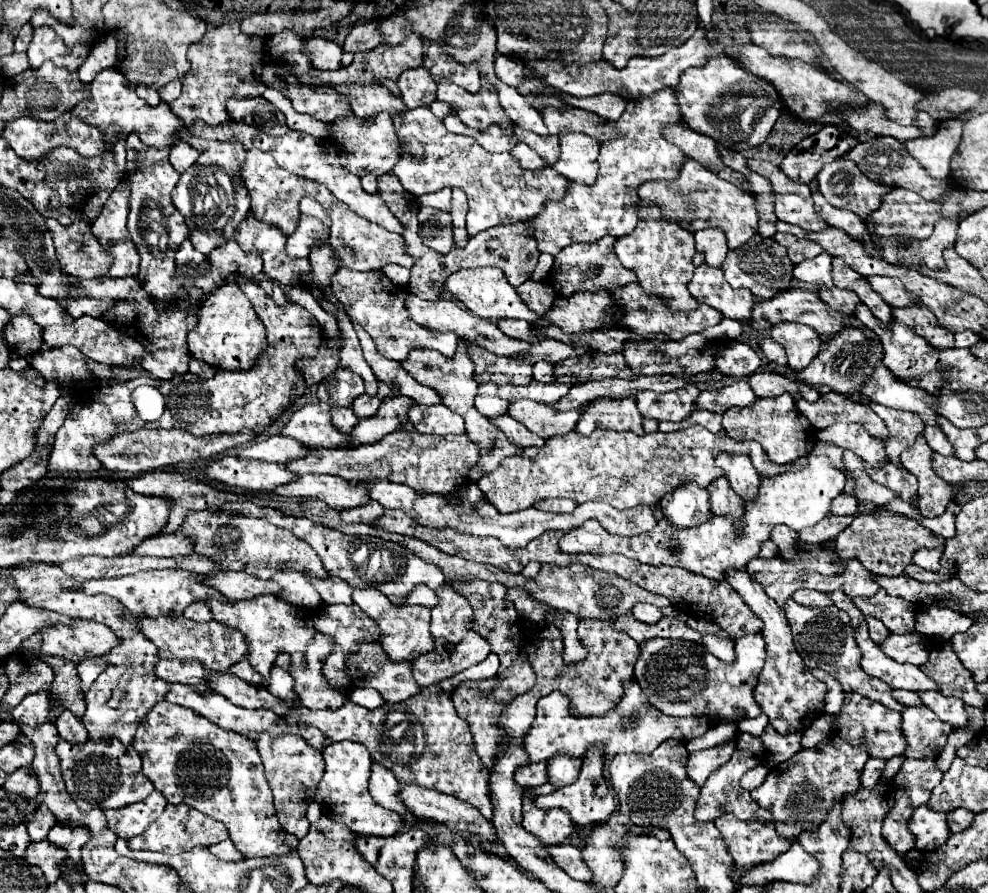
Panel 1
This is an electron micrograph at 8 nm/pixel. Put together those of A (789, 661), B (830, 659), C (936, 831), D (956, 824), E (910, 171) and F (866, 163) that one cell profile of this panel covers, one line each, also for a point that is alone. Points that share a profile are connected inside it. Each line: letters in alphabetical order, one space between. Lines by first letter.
A
B
C
D
E F

